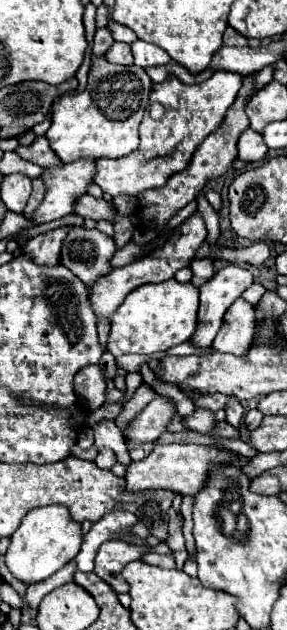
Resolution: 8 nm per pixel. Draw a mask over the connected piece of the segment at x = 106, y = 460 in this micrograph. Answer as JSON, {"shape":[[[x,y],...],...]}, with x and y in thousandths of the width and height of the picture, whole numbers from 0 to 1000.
{"shape":[[[348,711],[341,724],[328,730],[348,743],[390,743],[404,737],[404,721],[383,711]]]}

